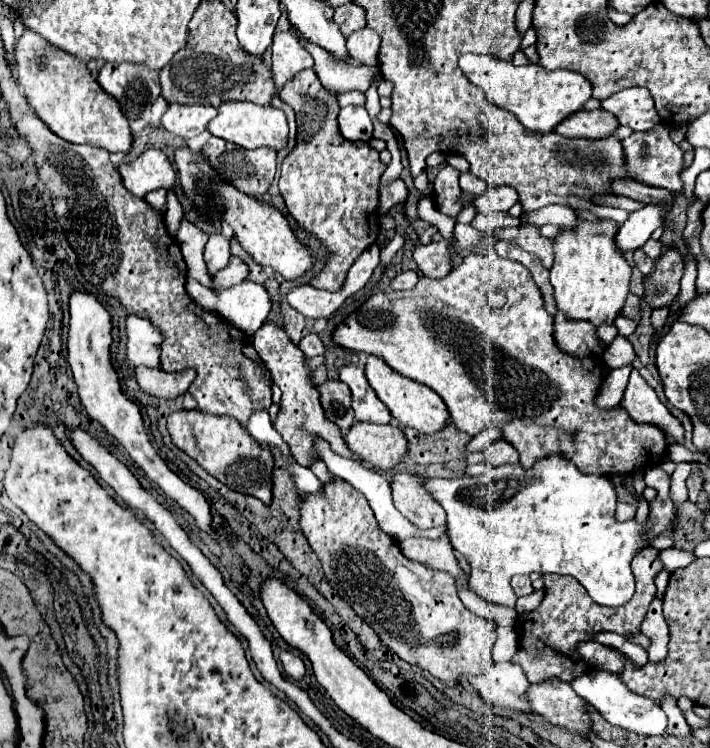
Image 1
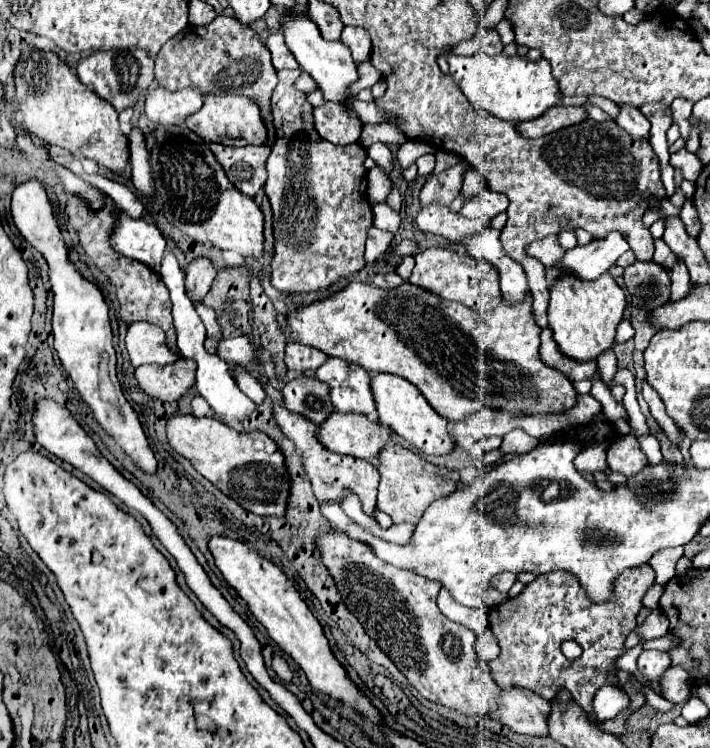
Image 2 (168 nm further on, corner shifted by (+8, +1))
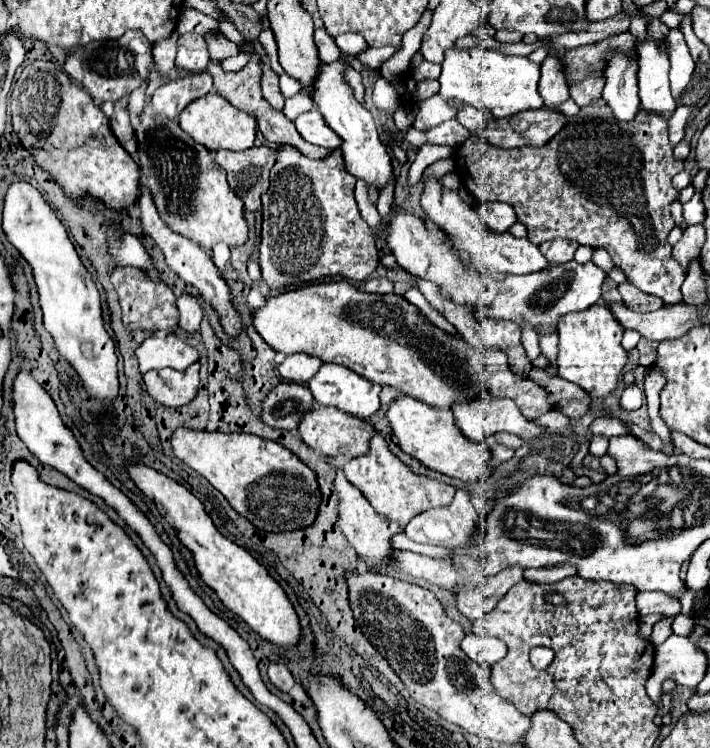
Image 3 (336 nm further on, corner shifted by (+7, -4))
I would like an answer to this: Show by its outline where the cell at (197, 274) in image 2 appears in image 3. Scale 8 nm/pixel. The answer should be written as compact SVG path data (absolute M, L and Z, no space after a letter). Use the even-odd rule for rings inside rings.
M182 294L180 300L178 300L178 312L180 312L180 324L178 324L178 328L188 332L188 334L198 332L200 320L204 316L204 312L200 308L200 302L196 298L192 298L190 294Z

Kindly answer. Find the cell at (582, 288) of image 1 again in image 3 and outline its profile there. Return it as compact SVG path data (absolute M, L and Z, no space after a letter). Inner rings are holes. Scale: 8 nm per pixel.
M590 306L584 312L572 312L560 320L560 354L558 376L574 382L590 394L590 398L606 398L618 388L618 378L628 360L628 352L620 346L624 328L618 324L608 306Z

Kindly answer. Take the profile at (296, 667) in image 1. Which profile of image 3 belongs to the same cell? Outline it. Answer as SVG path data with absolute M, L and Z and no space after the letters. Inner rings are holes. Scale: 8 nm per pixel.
M270 664L268 666L268 678L282 692L288 692L294 686L294 676L290 674L290 670L284 664Z

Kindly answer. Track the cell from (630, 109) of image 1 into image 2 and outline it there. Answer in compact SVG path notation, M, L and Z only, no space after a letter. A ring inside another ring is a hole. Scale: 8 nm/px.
M589 97L589 103L591 105L595 105L595 107L599 107L599 109L603 109L607 115L611 115L613 119L619 115L619 105L615 103L615 101L611 101L611 99L603 99L603 97Z

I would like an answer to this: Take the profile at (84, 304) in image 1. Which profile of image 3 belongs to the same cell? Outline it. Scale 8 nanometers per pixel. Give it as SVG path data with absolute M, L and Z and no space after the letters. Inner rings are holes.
M14 182L4 196L2 230L8 242L32 266L44 314L44 328L56 340L58 352L74 366L90 396L102 402L112 402L118 396L114 340L104 330L98 288L92 282L90 272L84 268L56 212L34 186L28 182Z

